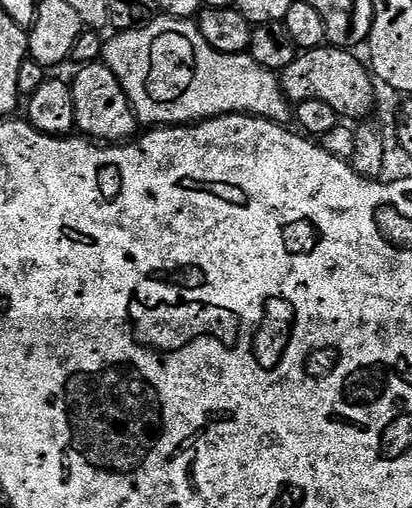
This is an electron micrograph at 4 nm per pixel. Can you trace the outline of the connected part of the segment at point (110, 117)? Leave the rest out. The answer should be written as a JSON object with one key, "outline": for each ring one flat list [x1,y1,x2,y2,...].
{"outline":[[96,60,83,66,73,77,73,108,75,125,80,135,99,144,123,144,134,139,137,134,137,119,125,88,113,76,113,72,102,61]]}

